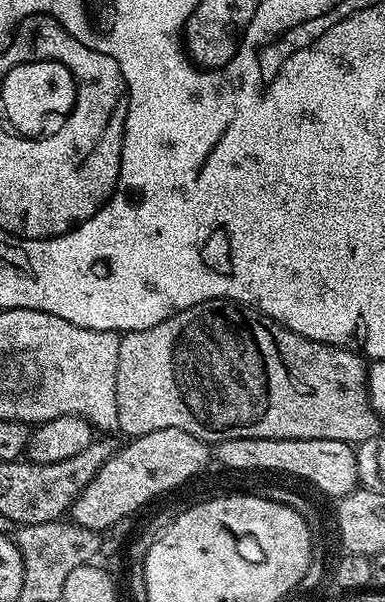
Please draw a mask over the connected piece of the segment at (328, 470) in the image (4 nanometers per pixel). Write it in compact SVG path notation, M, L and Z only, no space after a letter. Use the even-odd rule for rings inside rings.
M226 439L213 451L214 458L223 462L222 466L240 473L246 471L280 471L283 475L292 475L295 479L304 479L312 483L319 491L332 495L335 501L359 487L357 457L355 447L345 441L325 441L324 439Z

